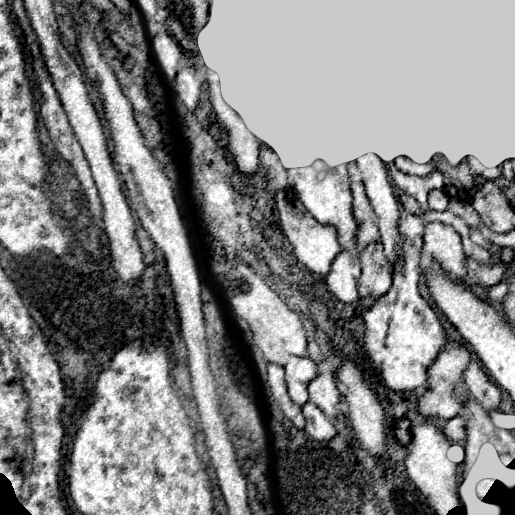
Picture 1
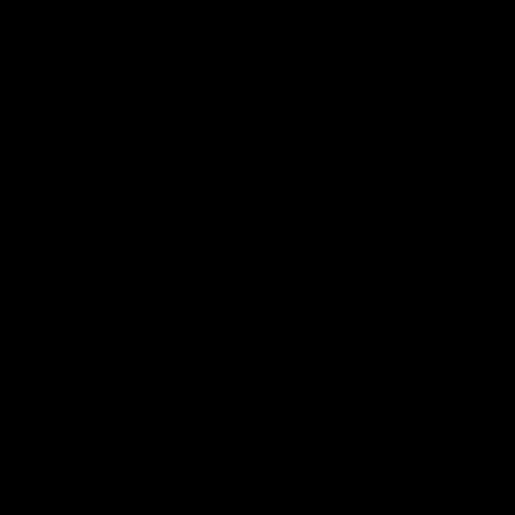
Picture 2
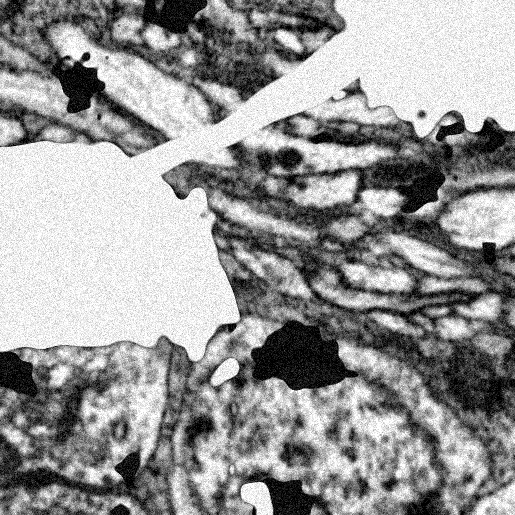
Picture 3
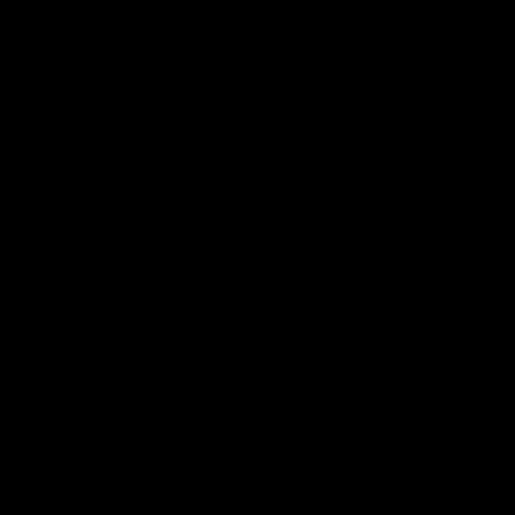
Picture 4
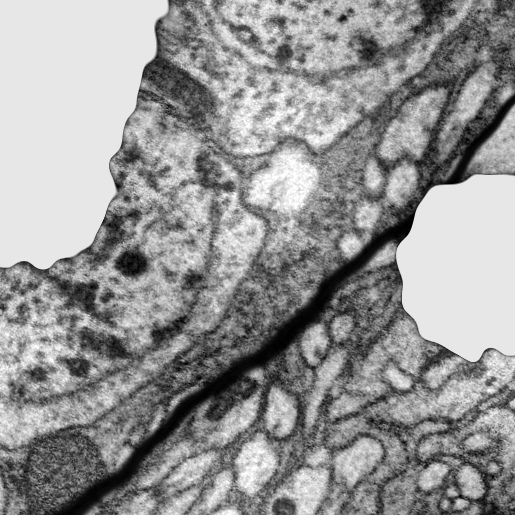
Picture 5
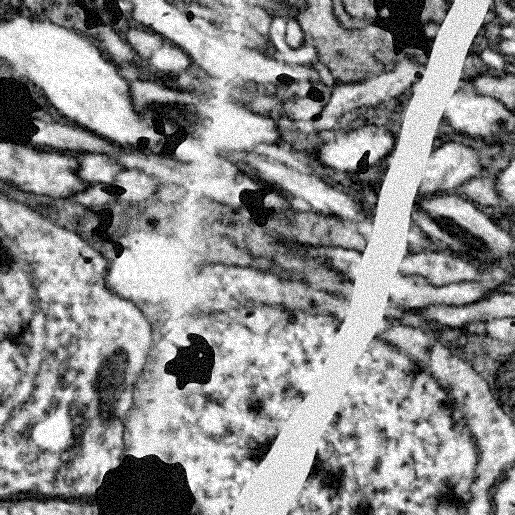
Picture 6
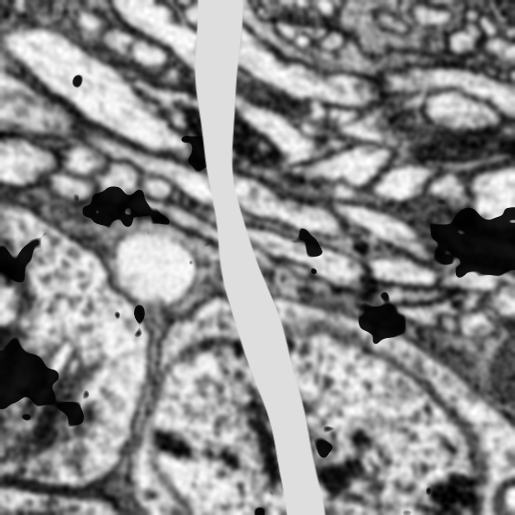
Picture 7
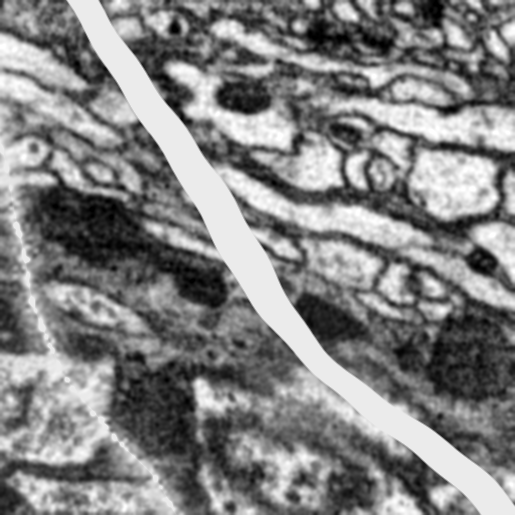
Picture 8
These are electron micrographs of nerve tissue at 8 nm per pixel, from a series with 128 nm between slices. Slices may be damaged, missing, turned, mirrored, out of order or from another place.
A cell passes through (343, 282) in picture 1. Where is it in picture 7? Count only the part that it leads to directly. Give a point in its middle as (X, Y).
(405, 183)

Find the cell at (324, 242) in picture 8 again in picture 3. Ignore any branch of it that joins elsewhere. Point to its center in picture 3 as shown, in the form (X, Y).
(384, 280)

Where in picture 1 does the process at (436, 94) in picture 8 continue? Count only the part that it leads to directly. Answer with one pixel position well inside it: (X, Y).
(441, 243)

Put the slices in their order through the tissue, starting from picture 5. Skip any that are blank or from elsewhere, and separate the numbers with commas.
5, 6, 7, 3, 8, 1

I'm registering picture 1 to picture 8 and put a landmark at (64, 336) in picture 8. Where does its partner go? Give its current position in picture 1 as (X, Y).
(106, 189)

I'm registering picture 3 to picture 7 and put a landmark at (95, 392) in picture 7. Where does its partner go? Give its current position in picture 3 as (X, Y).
(123, 402)

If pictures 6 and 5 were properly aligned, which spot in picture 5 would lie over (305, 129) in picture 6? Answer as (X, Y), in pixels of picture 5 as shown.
(324, 337)

